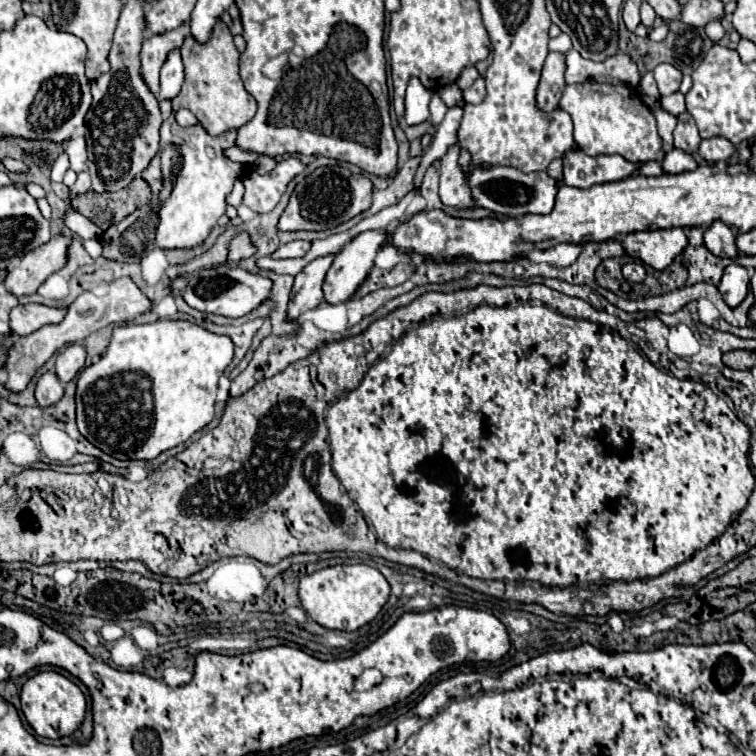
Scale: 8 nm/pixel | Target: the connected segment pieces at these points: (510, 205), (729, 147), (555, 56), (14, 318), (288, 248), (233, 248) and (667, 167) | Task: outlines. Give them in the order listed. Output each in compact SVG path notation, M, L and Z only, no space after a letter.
M496 167L496 169L472 169L468 171L468 185L472 187L472 195L476 197L478 205L490 209L498 215L508 217L522 217L522 215L546 215L554 209L558 181L552 179L546 171L522 173L512 167Z
M710 137L710 139L702 139L698 153L708 163L718 163L718 161L726 161L734 153L734 145L726 137Z
M550 51L542 69L542 79L536 91L538 107L544 111L552 111L558 107L558 101L562 97L562 91L566 87L564 81L566 73L566 55L564 53Z
M38 303L18 305L10 313L10 327L14 335L30 335L44 325L56 325L66 317L66 307L46 307Z
M290 241L286 245L280 245L280 249L272 255L274 259L296 259L304 257L310 251L312 243L310 241Z
M242 231L242 233L238 233L236 237L230 239L230 243L228 243L228 257L226 259L230 263L238 263L242 259L248 259L248 257L256 255L256 251L258 249L252 243L252 237L246 231Z
M672 149L670 153L666 153L662 161L664 173L682 173L682 171L692 171L692 169L696 169L696 161L692 155L688 155L682 149Z

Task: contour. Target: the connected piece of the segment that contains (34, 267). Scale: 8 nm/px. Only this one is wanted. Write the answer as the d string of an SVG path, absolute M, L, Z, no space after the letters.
M54 235L48 243L36 247L28 253L22 263L12 269L4 281L4 285L14 295L32 295L38 287L54 273L60 271L68 261L68 247L72 237Z

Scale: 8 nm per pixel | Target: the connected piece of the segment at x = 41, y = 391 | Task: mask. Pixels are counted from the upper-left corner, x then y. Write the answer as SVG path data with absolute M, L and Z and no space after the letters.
M46 371L44 375L40 375L36 385L36 401L40 407L54 405L56 401L62 399L62 395L64 395L64 385L54 371Z

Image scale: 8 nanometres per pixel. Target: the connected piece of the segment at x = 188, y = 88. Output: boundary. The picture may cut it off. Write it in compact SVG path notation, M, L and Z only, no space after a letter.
M218 21L214 25L210 41L206 43L196 41L192 35L186 37L184 45L180 47L180 55L184 61L186 81L178 97L172 99L174 111L180 107L190 109L210 135L238 129L256 115L256 101L242 85L242 79L238 75L238 49L234 47L232 33L224 21Z

